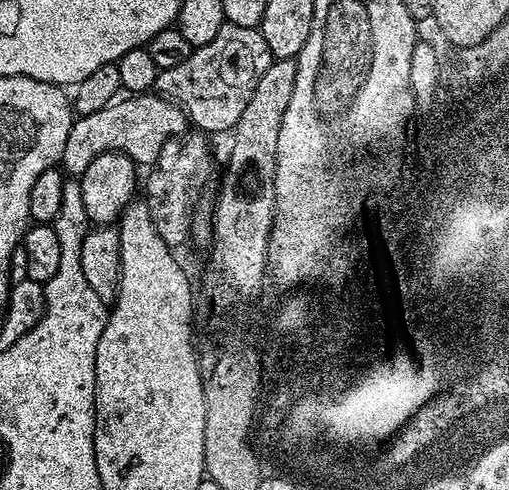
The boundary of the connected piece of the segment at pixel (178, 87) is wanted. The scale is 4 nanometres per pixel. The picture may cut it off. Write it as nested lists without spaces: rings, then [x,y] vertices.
[[[224,23],[207,45],[193,48],[187,61],[171,65],[171,69],[158,70],[155,91],[176,103],[185,112],[188,122],[197,126],[194,128],[198,132],[228,132],[237,126],[239,117],[243,117],[243,109],[247,109],[247,101],[251,101],[259,77],[267,73],[273,60],[258,28]]]

